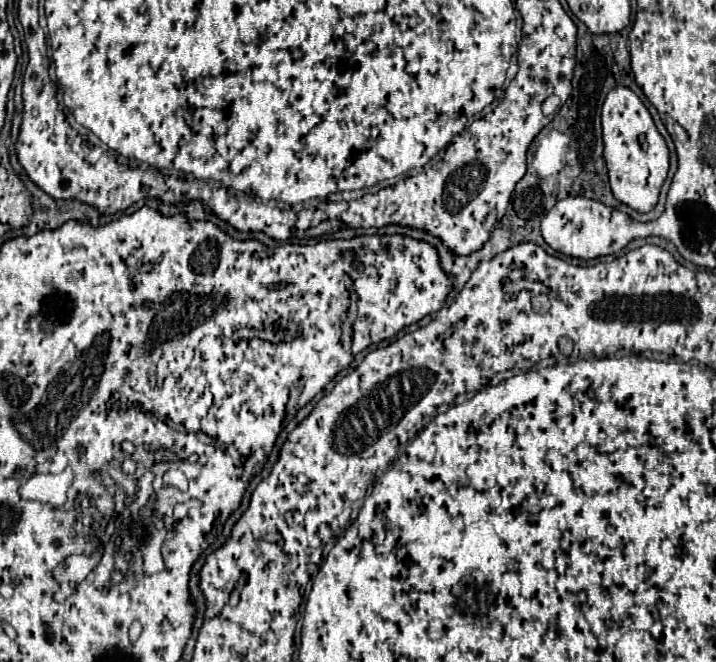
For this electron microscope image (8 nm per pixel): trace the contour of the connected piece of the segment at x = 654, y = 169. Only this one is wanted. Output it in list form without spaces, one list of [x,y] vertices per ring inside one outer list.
[[[612,88],[602,106],[602,130],[604,160],[614,196],[638,212],[650,212],[656,206],[660,188],[668,176],[670,154],[648,108],[630,88]]]

